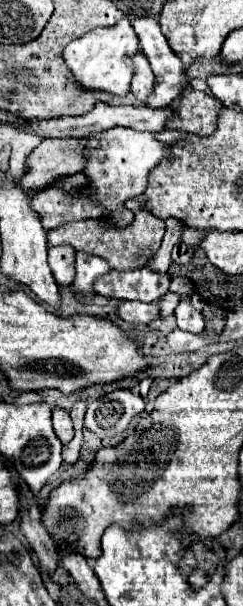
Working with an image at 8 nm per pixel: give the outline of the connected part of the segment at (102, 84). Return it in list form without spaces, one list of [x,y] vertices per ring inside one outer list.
[[[122,18],[112,28],[96,28],[78,40],[72,40],[64,48],[64,60],[74,72],[76,80],[88,90],[104,90],[116,96],[126,96],[130,92],[132,80],[132,56],[138,50],[138,38],[128,18]]]

